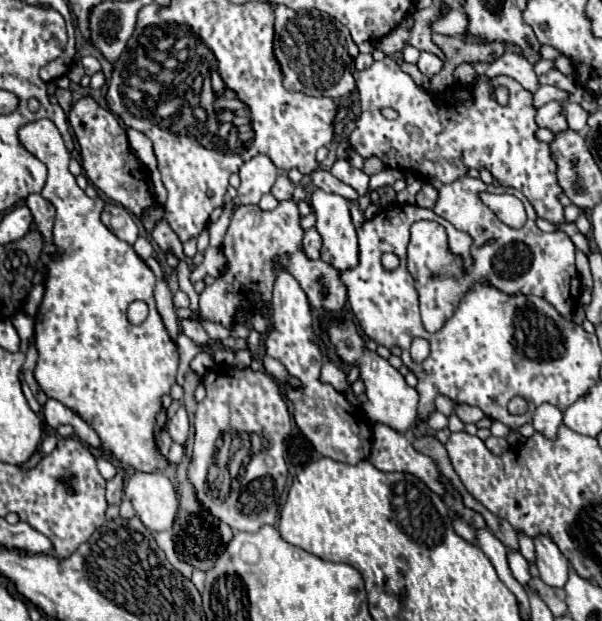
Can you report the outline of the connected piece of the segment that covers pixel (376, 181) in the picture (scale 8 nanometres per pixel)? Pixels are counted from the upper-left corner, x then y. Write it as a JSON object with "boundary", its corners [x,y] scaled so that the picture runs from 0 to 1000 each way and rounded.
{"boundary":[[[635,274],[635,277],[628,277],[628,280],[621,280],[618,287],[615,287],[615,306],[621,303],[631,303],[631,300],[641,300],[641,296],[654,296],[658,290],[664,290],[664,287],[671,287],[668,283],[668,277],[664,274]]]}

